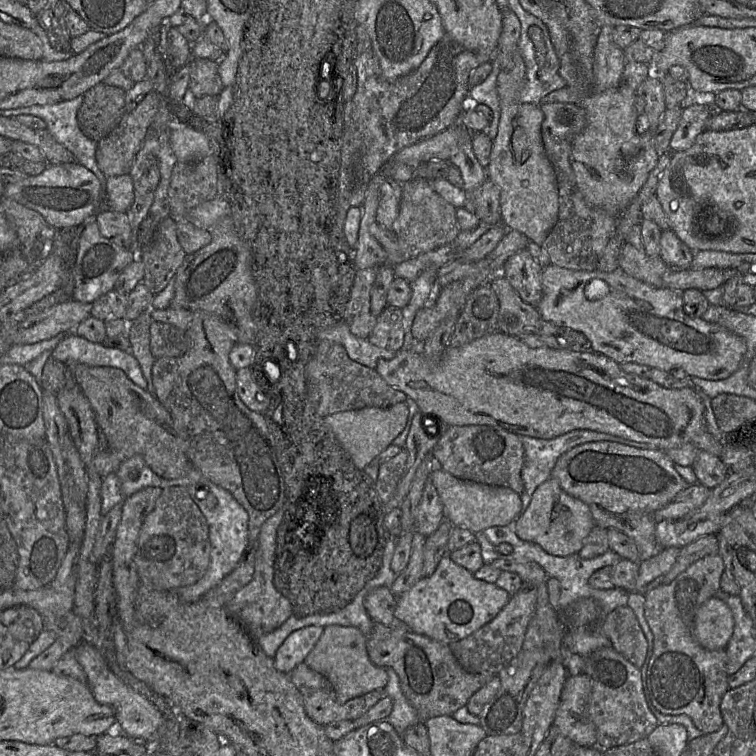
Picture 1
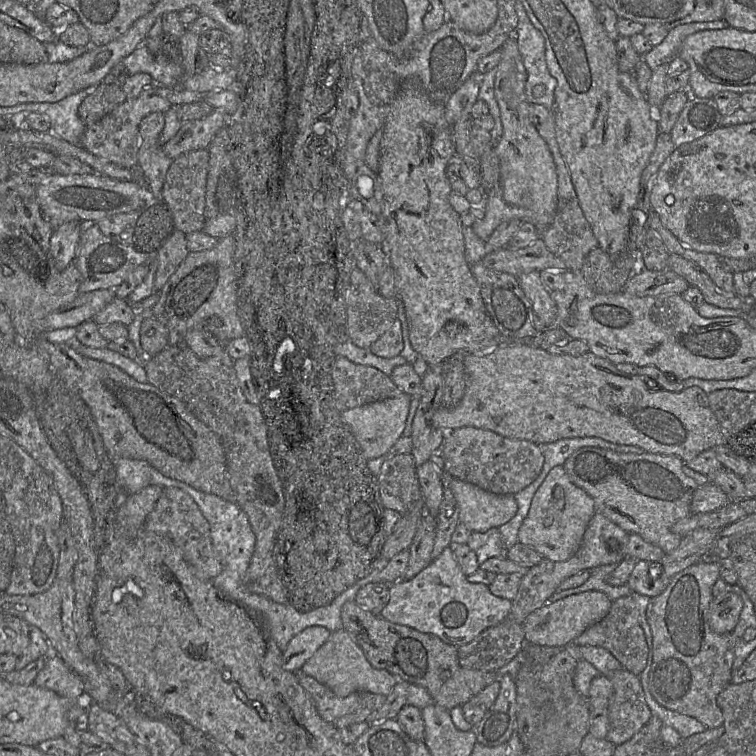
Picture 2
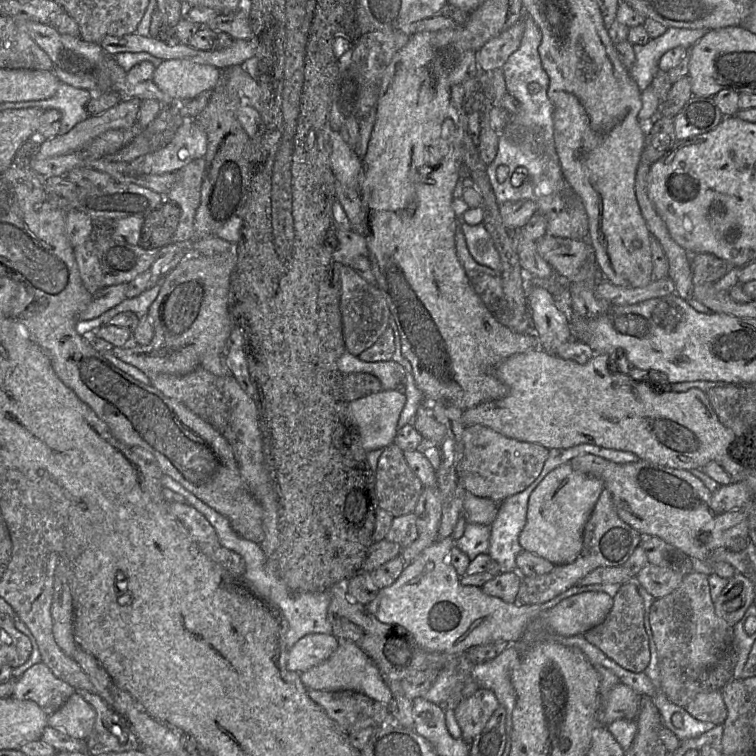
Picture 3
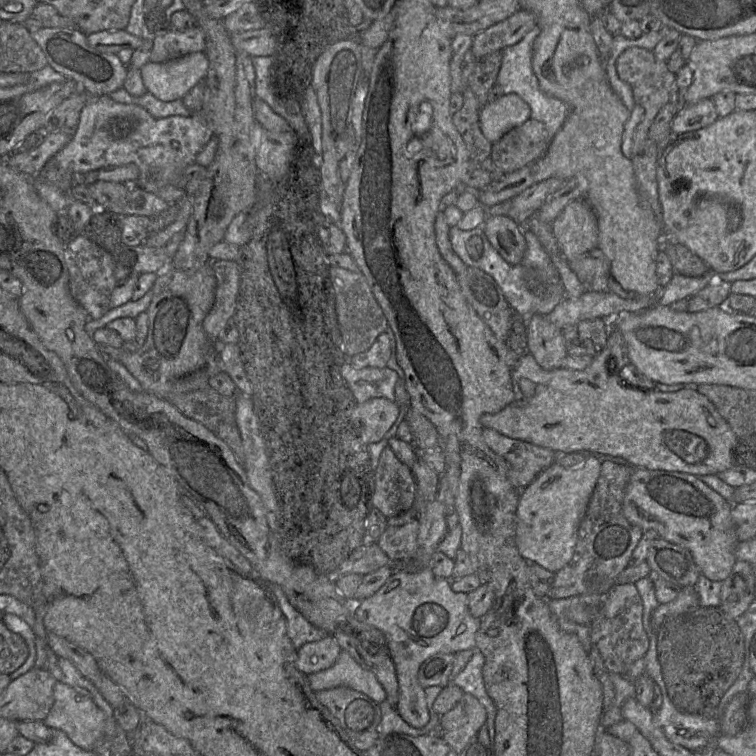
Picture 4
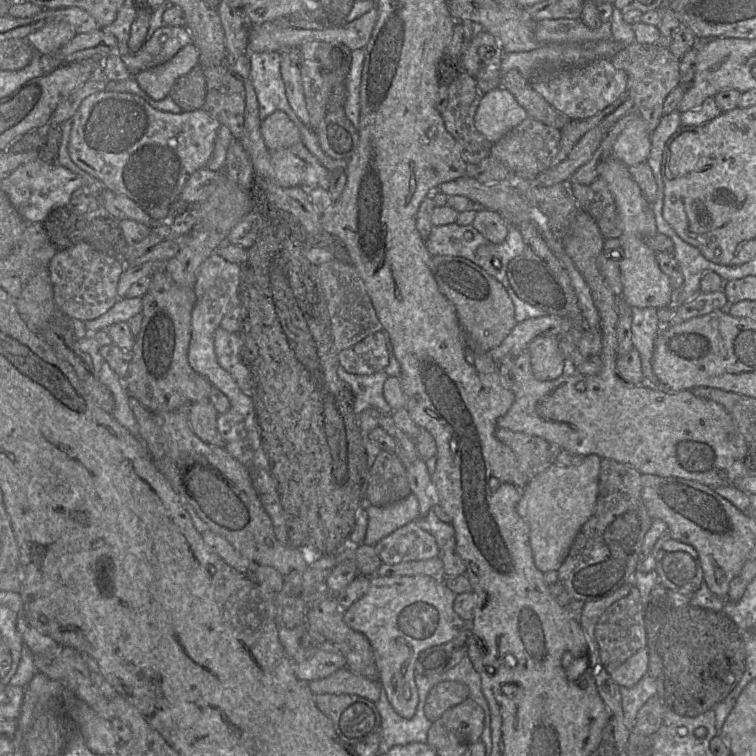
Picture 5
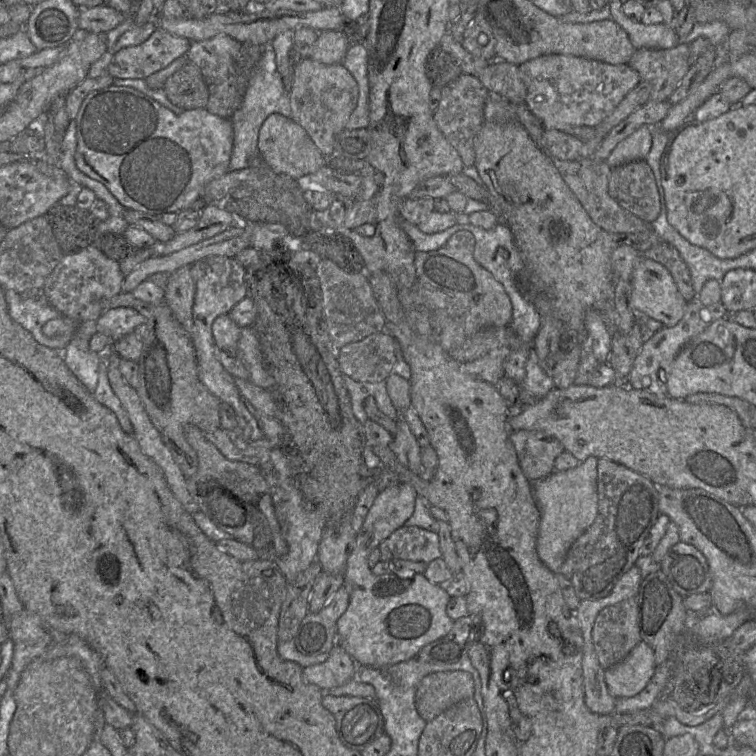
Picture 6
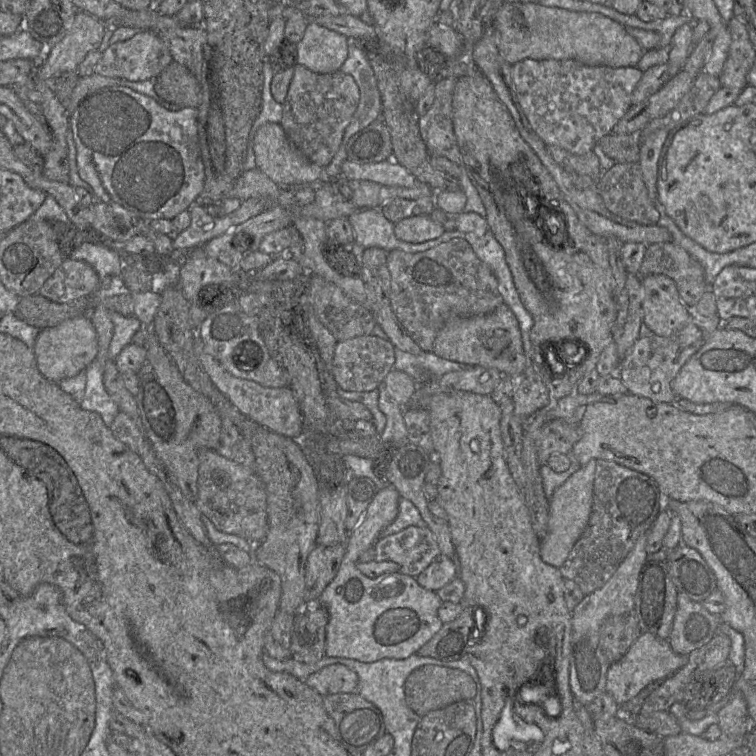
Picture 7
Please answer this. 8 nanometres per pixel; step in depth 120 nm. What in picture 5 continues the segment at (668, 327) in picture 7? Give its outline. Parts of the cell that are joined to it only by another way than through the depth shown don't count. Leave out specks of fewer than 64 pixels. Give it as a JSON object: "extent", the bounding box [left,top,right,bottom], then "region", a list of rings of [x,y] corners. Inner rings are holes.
{"extent":[598,156,672,308],"region":[[[609,156],[601,165],[598,177],[602,178],[611,192],[621,224],[620,245],[623,258],[620,261],[622,293],[620,298],[631,308],[670,307],[672,288],[667,276],[660,270],[655,259],[656,252],[648,247],[646,239],[657,231],[652,204],[643,196],[638,184],[632,178],[628,166]]]}

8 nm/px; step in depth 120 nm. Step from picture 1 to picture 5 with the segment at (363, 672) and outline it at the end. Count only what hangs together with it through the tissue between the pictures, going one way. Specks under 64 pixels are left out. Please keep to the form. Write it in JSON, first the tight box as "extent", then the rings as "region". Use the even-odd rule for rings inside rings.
{"extent":[309,667,380,702],"region":[[[343,667],[331,675],[309,682],[313,694],[354,694],[371,702],[376,702],[380,696],[380,685],[362,675]]]}

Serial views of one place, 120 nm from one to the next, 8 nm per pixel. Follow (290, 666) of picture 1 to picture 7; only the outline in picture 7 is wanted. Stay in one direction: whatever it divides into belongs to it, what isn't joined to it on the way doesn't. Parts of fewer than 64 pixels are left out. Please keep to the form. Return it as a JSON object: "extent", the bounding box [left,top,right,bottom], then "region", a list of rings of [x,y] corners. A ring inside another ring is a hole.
{"extent":[304,663,358,697],"region":[[[337,663],[310,674],[304,682],[324,697],[330,694],[356,691],[358,676],[348,667]]]}

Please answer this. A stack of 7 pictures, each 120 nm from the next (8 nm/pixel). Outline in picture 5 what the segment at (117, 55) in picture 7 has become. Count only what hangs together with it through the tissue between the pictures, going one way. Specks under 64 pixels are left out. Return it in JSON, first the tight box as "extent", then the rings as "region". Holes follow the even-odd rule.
{"extent":[121,26,193,76],"region":[[[163,26],[157,29],[142,48],[135,53],[121,56],[132,76],[172,59],[180,49],[193,40],[184,26]]]}

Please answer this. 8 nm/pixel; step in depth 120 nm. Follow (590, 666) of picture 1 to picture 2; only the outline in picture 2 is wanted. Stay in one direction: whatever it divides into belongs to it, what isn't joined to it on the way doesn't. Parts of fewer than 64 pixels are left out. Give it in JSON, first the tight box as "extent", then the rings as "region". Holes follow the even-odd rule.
{"extent":[606,668,652,746],"region":[[[625,668],[606,675],[612,683],[613,692],[609,699],[608,741],[619,746],[630,740],[652,717],[645,702],[639,676]]]}

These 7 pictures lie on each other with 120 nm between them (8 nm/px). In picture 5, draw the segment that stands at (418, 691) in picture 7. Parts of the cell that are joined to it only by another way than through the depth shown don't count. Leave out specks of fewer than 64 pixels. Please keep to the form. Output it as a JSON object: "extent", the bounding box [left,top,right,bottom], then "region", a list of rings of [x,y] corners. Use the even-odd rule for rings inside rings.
{"extent":[424,681,469,722],"region":[[[441,681],[429,691],[424,713],[431,722],[436,721],[448,709],[460,704],[469,697],[469,688],[458,681]]]}

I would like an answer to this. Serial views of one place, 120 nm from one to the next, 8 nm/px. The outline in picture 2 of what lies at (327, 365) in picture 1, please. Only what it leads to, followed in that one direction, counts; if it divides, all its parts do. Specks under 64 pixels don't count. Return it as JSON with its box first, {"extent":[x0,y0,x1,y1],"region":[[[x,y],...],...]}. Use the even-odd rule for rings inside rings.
{"extent":[331,356,403,412],"region":[[[343,356],[335,357],[331,377],[335,405],[340,412],[403,393],[380,370],[353,363]]]}

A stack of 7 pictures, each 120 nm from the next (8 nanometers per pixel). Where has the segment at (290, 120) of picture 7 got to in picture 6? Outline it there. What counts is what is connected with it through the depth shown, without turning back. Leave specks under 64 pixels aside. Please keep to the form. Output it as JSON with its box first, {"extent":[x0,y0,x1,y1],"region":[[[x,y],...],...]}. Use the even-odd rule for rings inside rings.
{"extent":[289,58,358,157],"region":[[[310,58],[293,66],[289,90],[291,119],[305,129],[324,157],[332,157],[336,135],[341,132],[358,101],[358,85],[342,63],[324,65]]]}

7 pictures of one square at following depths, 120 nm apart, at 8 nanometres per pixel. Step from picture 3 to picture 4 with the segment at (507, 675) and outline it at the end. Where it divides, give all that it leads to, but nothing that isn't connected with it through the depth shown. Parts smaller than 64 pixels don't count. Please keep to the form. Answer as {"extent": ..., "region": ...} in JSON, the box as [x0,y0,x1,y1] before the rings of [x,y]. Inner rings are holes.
{"extent":[451,650,496,745],"region":[[[474,650],[464,669],[451,680],[451,683],[459,686],[464,693],[475,696],[483,705],[487,712],[486,725],[493,745],[496,707],[484,686],[482,675],[484,662],[484,655],[478,650]]]}

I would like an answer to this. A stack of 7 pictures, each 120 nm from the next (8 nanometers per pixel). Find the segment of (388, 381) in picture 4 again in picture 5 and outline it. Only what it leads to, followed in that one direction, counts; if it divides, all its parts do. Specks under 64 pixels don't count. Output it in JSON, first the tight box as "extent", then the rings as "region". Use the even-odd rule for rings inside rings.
{"extent":[337,366,394,416],"region":[[[339,366],[337,373],[354,394],[354,410],[357,415],[368,408],[375,408],[382,416],[392,415],[394,411],[383,394],[384,383],[389,378],[384,370],[370,375],[357,375]]]}

